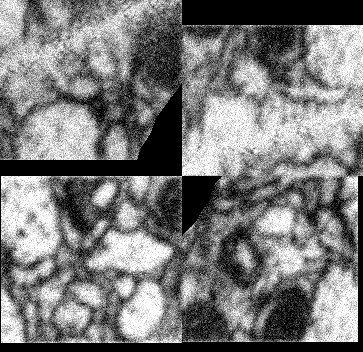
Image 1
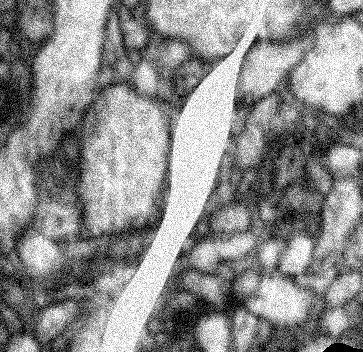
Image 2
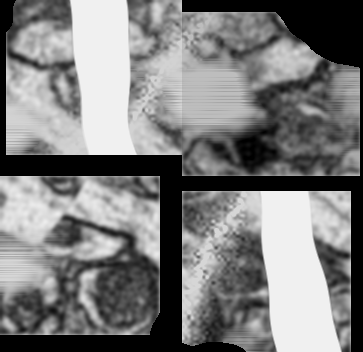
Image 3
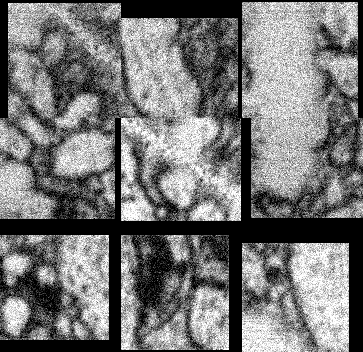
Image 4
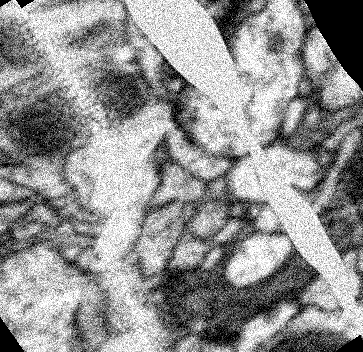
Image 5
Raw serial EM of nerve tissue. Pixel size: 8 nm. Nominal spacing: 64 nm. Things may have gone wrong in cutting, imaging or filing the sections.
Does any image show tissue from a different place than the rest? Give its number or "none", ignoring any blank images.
3

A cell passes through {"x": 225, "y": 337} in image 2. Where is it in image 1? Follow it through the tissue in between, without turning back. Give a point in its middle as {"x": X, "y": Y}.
{"x": 102, "y": 196}

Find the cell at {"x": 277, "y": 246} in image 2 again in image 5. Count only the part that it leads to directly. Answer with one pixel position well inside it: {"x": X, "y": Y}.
{"x": 271, "y": 219}

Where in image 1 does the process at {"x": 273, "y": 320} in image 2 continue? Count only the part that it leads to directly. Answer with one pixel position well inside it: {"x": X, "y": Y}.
{"x": 137, "y": 253}

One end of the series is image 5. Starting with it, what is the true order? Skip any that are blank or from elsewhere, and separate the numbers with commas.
5, 1, 4, 2

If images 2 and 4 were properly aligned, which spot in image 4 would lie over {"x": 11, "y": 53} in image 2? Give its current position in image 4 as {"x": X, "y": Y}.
{"x": 224, "y": 80}

